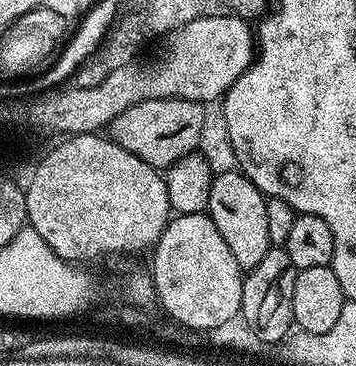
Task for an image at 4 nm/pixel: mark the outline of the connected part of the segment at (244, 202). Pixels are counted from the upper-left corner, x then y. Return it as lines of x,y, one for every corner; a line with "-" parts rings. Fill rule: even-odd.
232,168
214,175
209,188
209,204
206,213
217,224
217,232
225,239
229,252
233,252
233,260
244,270
252,270
272,250
269,240
269,219
266,216
267,198
243,175
242,170

